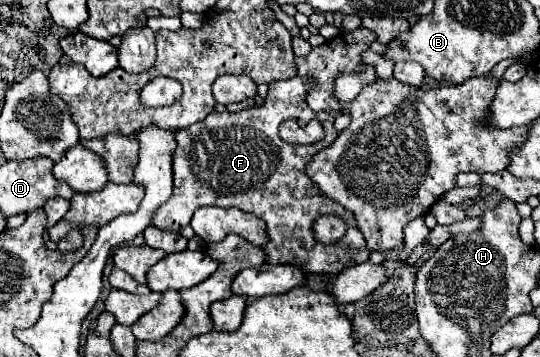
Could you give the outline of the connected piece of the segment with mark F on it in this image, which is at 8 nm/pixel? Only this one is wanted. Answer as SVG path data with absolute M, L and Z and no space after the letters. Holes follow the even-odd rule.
M289 78L283 82L273 82L269 86L267 98L261 106L253 106L247 108L243 112L231 114L231 112L211 112L203 122L197 122L189 128L177 130L177 144L179 148L175 150L175 188L173 188L173 196L167 204L163 204L163 208L159 208L159 212L155 212L155 220L153 226L161 228L161 230L181 230L185 226L189 226L191 216L197 208L203 206L237 206L241 210L247 210L251 214L255 214L257 218L265 220L267 224L267 236L269 242L263 246L265 254L269 256L269 264L291 264L291 266L301 266L305 272L315 272L315 274L335 274L341 272L343 268L351 268L353 264L363 264L369 260L371 252L365 244L365 238L361 234L361 230L357 228L355 216L353 212L349 212L343 206L329 206L329 200L321 194L321 190L313 184L313 180L305 174L305 166L307 162L321 150L333 144L333 140L337 138L337 132L333 128L333 114L327 112L313 112L307 102L305 102L305 94L307 88L311 88L311 82L307 78ZM285 118L295 118L295 120L313 120L319 118L319 122L323 124L325 130L325 138L319 144L309 144L309 146L291 146L287 142L283 142L277 134L277 126L285 120ZM323 214L337 214L343 216L349 224L347 236L343 236L343 240L339 240L339 244L333 246L323 246L319 242L315 242L315 238L311 236L311 224L315 222L315 218L323 216Z

